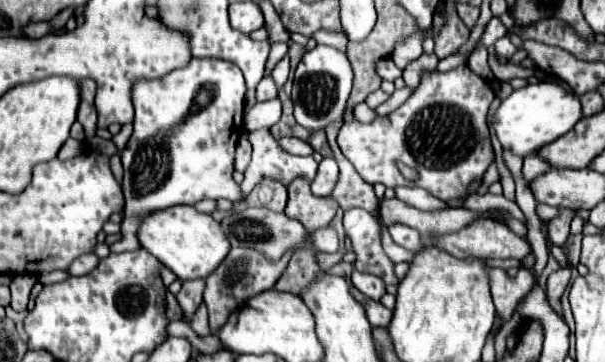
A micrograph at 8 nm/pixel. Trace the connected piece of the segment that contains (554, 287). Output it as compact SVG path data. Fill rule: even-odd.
M563 267L563 269L555 271L555 273L551 273L549 279L547 279L547 299L549 299L551 307L557 313L561 313L559 297L563 295L563 291L565 291L565 287L567 287L569 281L571 281L571 267Z

